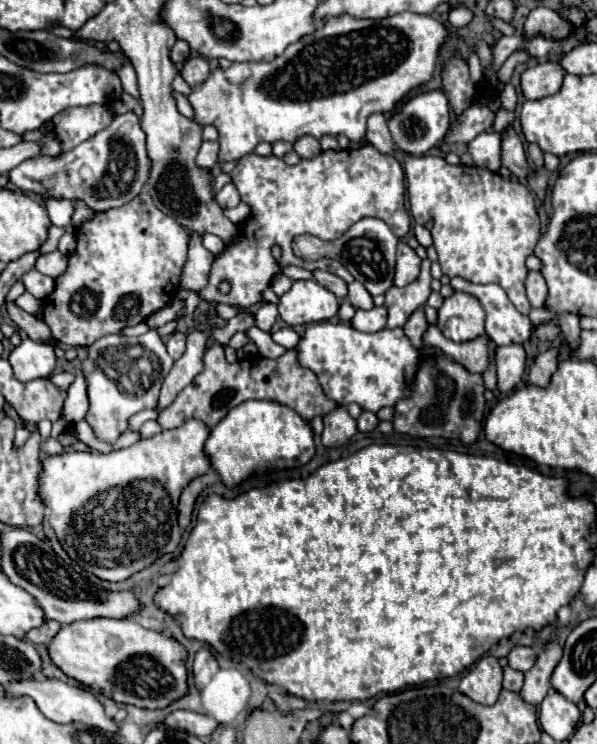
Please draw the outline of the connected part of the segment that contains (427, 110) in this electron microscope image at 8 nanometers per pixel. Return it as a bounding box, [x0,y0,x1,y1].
[388,90,450,156]

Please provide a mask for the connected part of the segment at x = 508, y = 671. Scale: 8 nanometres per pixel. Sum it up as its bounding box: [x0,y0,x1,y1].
[504,668,524,692]

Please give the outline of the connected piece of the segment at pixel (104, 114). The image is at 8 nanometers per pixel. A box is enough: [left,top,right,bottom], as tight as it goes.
[52,104,114,150]

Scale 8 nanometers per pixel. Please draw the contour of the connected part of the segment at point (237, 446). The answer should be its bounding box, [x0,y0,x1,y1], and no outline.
[204,400,316,486]

